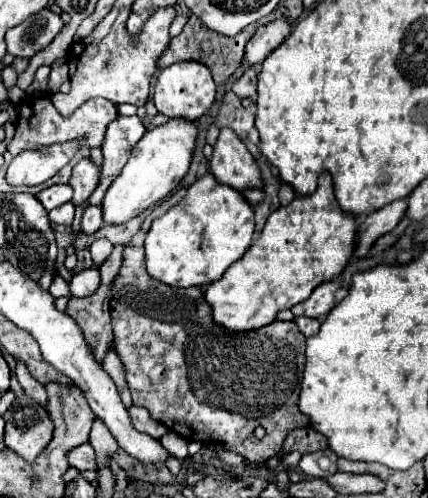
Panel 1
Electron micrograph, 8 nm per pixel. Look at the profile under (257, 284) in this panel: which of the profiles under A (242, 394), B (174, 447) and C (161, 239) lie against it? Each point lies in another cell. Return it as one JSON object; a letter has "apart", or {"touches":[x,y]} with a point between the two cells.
{"A":{"touches":[224,326]},"B":"apart","C":{"touches":[231,265]}}

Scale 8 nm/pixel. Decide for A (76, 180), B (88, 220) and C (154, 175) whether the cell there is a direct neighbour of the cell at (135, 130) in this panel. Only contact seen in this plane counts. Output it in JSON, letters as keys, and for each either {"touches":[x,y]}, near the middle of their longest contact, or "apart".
{"A":{"touches":[95,187]},"B":{"touches":[92,205]},"C":{"touches":[122,167]}}

